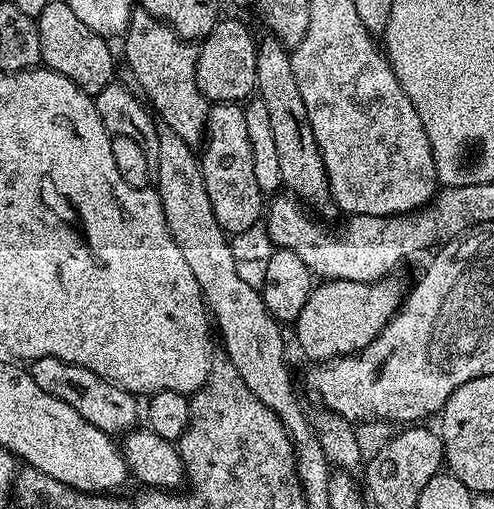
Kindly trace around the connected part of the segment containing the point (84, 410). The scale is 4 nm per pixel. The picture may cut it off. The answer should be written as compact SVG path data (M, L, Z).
M39 358L28 365L28 370L31 378L35 378L37 385L47 390L51 398L59 398L59 402L67 402L67 406L77 411L79 418L87 418L91 426L99 426L99 430L110 434L124 434L138 427L138 397L132 392L99 378L99 374L91 374L91 370L83 366L75 366L59 358Z

